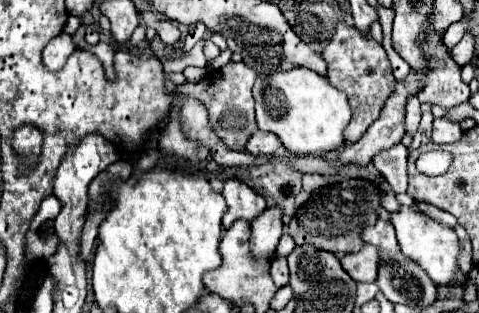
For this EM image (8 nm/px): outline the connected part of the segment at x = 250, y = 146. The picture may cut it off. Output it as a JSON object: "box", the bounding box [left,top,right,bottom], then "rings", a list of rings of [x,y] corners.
{"box":[246,130,282,154],"rings":[[[256,130],[246,144],[246,150],[250,154],[278,154],[282,150],[282,144],[274,134]]]}

